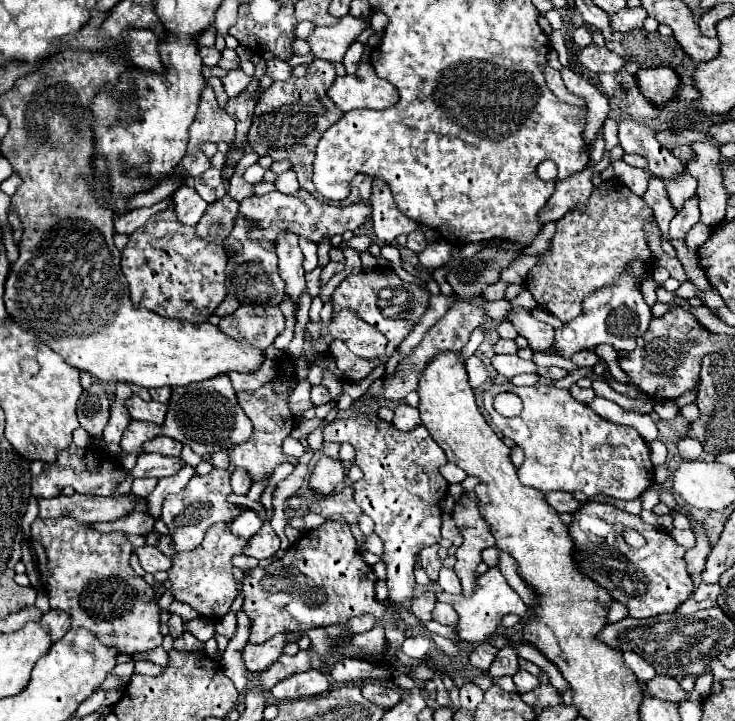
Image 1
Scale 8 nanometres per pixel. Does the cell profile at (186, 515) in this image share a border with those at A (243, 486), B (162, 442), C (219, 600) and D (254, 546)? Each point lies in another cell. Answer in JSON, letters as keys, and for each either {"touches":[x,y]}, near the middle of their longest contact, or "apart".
{"A":{"touches":[229,481]},"B":"apart","C":{"touches":[204,536]},"D":"apart"}

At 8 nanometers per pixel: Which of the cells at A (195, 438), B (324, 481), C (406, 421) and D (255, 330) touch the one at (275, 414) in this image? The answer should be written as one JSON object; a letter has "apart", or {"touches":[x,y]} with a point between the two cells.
{"A":{"touches":[246,417]},"B":"apart","C":"apart","D":"apart"}

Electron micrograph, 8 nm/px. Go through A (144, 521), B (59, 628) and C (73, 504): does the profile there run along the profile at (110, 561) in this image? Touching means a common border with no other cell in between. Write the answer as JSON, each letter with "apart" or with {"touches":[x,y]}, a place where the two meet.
{"A":{"touches":[108,531]},"B":{"touches":[66,613]},"C":{"touches":[65,515]}}

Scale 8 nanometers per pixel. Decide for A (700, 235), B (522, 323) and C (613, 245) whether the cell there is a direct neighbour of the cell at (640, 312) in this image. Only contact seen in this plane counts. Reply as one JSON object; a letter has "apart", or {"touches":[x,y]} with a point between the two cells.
{"A":"apart","B":{"touches":[553,342]},"C":{"touches":[606,285]}}

